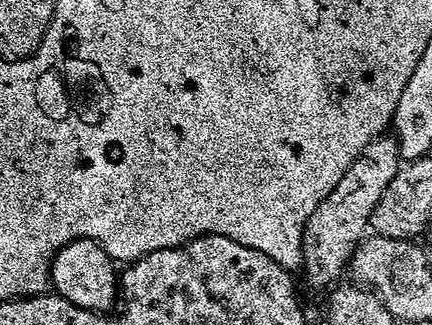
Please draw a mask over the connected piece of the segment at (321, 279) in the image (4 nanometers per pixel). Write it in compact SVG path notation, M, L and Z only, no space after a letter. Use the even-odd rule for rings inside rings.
M375 136L361 152L361 156L349 164L349 172L341 176L337 188L333 188L333 192L329 192L329 196L317 204L317 212L309 216L303 233L302 269L307 270L307 278L313 285L330 287L342 279L339 277L348 269L355 247L368 233L373 208L377 208L381 192L389 188L389 180L397 176L400 165L399 143L394 137Z

